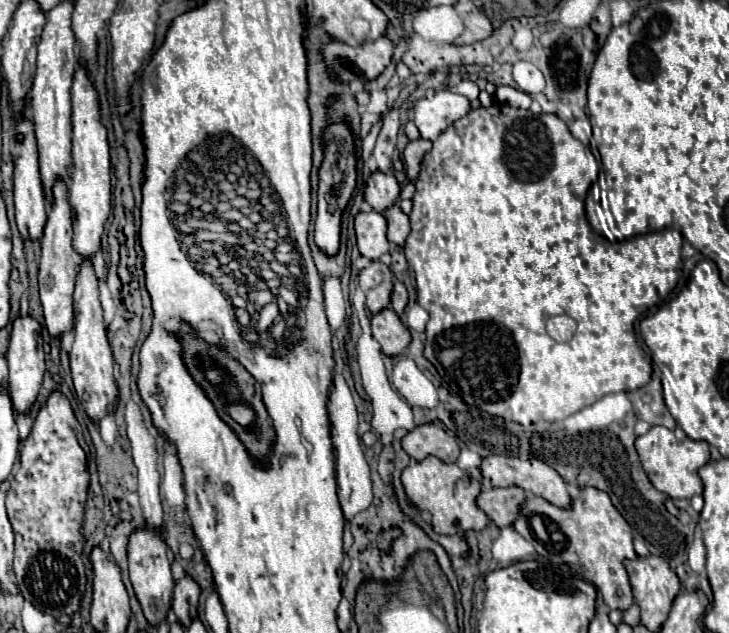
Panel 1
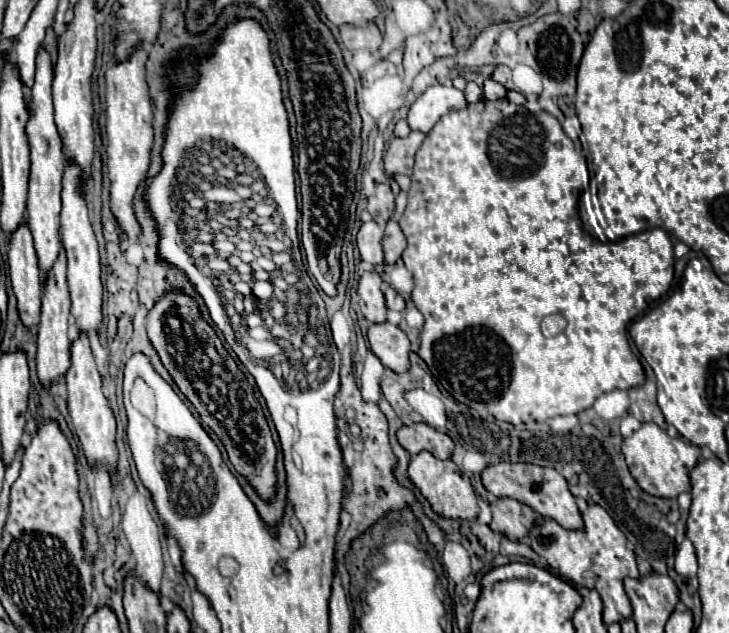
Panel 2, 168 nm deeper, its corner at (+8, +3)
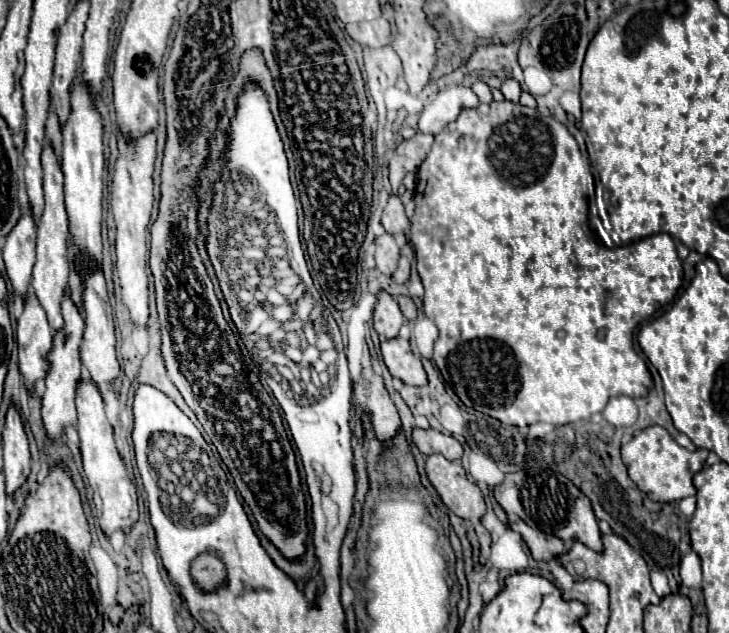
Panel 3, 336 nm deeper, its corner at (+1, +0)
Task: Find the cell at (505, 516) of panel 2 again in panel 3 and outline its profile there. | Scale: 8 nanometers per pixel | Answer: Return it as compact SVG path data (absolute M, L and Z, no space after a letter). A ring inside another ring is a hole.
M523 520L509 524L509 528L521 534L521 538L525 540L533 560L553 560L561 552L567 552L567 546L563 540L557 540L555 536L545 534L541 530L535 530L535 528L527 526Z

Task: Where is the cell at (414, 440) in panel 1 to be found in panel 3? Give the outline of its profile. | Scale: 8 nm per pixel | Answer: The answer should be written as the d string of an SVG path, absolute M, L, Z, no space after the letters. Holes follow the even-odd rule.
M413 428L413 442L423 456L443 454L447 460L459 460L459 442L453 436L441 434L437 430Z

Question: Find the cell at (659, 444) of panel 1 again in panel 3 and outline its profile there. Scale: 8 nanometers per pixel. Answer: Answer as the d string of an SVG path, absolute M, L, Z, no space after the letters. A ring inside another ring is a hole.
M649 426L641 430L637 436L633 436L631 442L623 444L621 448L621 456L631 480L655 502L677 502L687 496L695 496L697 490L691 478L702 469L708 455L709 451L705 449L698 448L689 452L687 448L679 446L661 426Z

